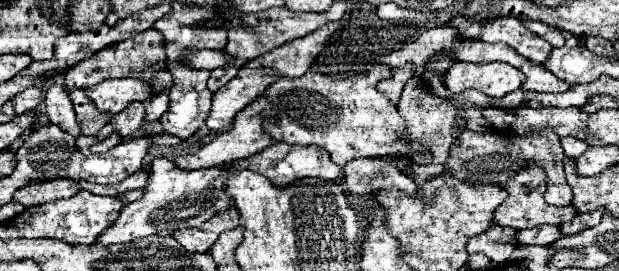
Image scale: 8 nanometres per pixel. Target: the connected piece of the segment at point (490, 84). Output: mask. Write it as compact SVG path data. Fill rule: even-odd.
M454 61L444 75L444 85L450 93L462 93L466 89L484 91L490 97L504 97L524 83L524 73L508 63L464 63Z

